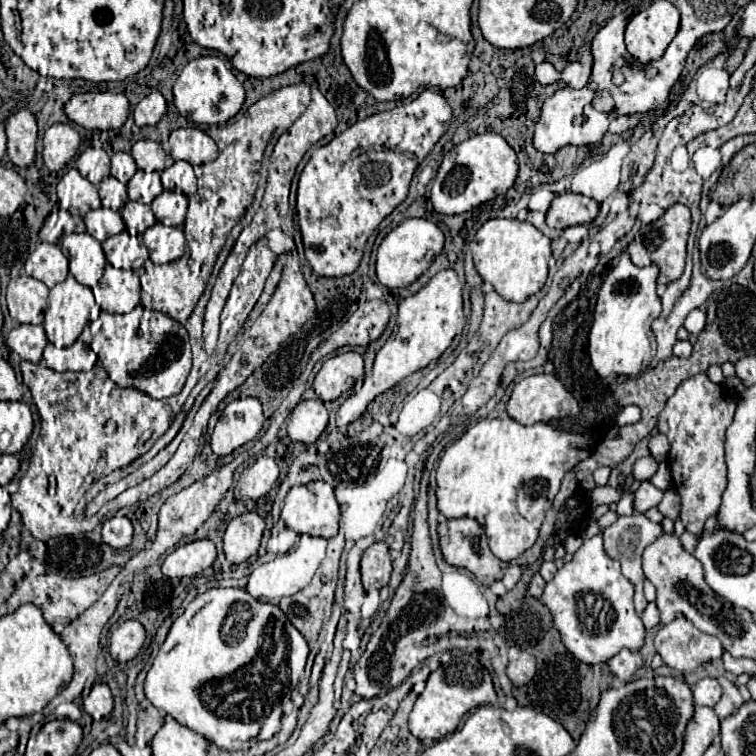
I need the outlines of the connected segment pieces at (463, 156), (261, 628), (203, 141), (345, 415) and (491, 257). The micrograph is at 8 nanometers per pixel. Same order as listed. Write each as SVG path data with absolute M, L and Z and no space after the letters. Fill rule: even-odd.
M482 133L466 139L444 155L444 161L432 183L430 201L438 213L458 215L474 209L480 203L492 201L496 195L506 193L516 179L518 159L514 149L496 133Z
M210 589L198 595L186 611L174 621L166 643L160 647L144 681L144 693L150 703L158 703L164 713L172 715L178 723L204 735L220 749L236 751L250 749L258 741L272 739L280 729L282 697L290 693L304 673L308 645L302 633L286 619L280 607L262 603L250 597L244 589ZM260 649L260 673L236 673L248 665Z
M176 129L170 133L172 159L188 161L190 165L202 165L218 157L218 147L202 129Z
M442 269L430 279L430 283L424 289L420 289L416 295L406 297L400 303L398 317L396 317L396 331L388 337L388 341L376 353L374 369L370 376L365 377L362 389L340 405L336 413L336 425L346 427L348 423L356 421L364 413L368 403L376 399L376 395L392 389L404 377L436 361L452 343L452 339L458 333L462 333L464 323L466 319L462 313L462 285L452 269Z
M490 219L486 221L474 241L470 243L474 265L484 281L488 281L504 299L522 303L538 293L548 277L548 259L552 255L550 239L534 225L518 219Z

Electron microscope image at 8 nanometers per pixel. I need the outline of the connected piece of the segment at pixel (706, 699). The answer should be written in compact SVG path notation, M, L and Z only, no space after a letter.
M710 677L698 681L692 687L692 691L694 691L694 703L698 707L714 707L722 695L722 687L718 685L716 679L710 679Z

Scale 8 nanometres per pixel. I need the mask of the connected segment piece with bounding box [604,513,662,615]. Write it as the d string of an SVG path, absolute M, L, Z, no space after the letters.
M634 513L630 517L618 517L616 523L604 529L604 547L606 553L622 563L622 573L636 587L634 605L636 613L642 615L648 601L642 591L644 573L640 567L640 555L648 543L652 543L658 535L662 535L662 527L652 523L646 515Z

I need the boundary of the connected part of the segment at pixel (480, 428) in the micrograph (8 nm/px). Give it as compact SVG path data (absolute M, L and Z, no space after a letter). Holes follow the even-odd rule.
M510 417L482 419L450 445L438 463L438 511L446 519L476 519L486 529L494 555L502 561L512 561L536 541L544 513L552 507L564 473L590 457L588 441L590 437L564 433L548 423L524 427ZM534 479L542 481L542 489L526 495L524 487Z

